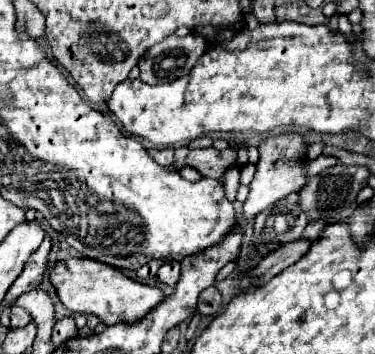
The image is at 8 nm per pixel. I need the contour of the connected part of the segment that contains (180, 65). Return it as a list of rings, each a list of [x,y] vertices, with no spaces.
[[[170,34],[144,52],[138,62],[140,80],[146,84],[166,84],[192,70],[196,60],[208,50],[202,36]]]

